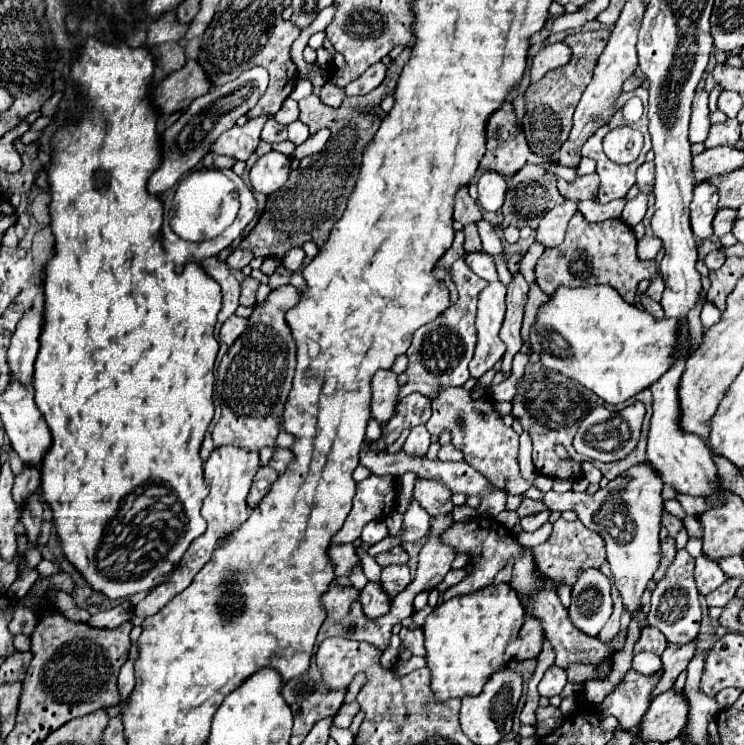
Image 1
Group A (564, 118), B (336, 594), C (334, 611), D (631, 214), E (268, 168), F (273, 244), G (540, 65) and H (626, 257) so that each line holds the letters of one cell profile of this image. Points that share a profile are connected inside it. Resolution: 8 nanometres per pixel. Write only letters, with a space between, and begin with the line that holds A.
A
B C
D
E
F
G
H

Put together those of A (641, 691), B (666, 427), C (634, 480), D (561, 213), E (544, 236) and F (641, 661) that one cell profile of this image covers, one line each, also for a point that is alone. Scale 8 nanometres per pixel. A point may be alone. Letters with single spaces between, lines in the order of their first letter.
A
B
C
D E
F

